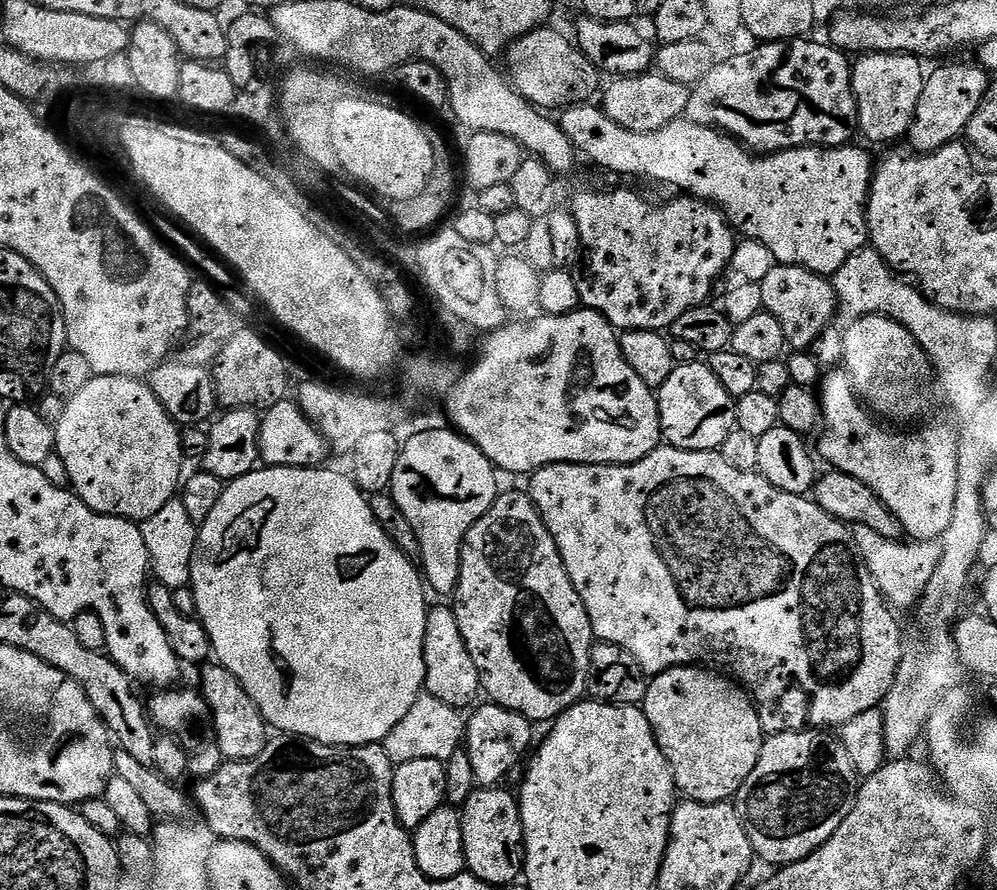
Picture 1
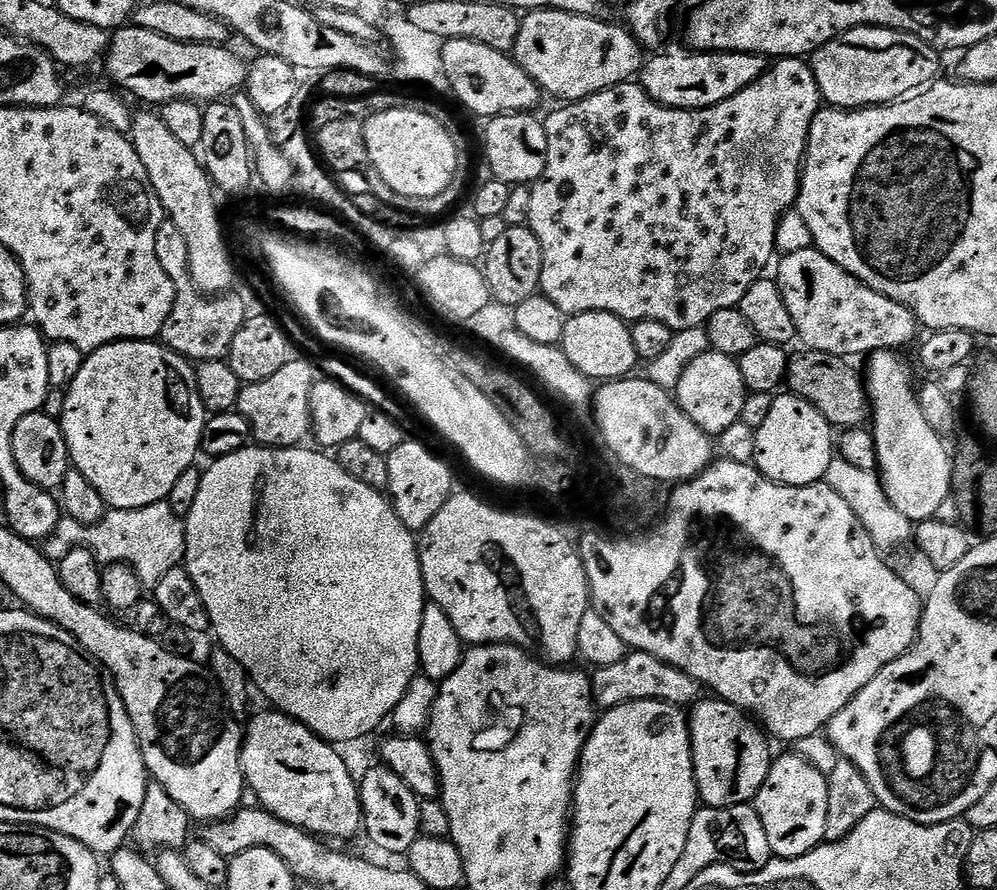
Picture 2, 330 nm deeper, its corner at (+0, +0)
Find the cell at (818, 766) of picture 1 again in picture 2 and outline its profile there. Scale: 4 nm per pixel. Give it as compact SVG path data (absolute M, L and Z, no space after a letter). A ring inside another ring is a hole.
M777 755L773 759L772 769L766 774L766 782L762 782L754 801L773 857L782 860L805 856L819 844L825 843L826 806L830 806L828 777L814 770L814 766L810 766L810 762L803 760L800 755L791 755Z

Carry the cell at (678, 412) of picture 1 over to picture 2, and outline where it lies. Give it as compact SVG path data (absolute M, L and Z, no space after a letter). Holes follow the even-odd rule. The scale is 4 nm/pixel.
M714 351L703 352L682 374L678 386L674 390L674 399L694 422L694 426L701 428L713 438L719 438L723 432L740 424L742 406L746 406L750 393L746 382L742 382L742 370L733 357L718 354Z

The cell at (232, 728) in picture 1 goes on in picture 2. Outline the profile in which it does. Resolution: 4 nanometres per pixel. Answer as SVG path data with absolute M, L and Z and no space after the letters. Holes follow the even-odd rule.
M279 710L267 711L258 713L256 717L253 715L247 721L249 724L246 724L240 750L244 783L258 794L260 807L282 822L290 822L290 826L298 826L303 832L317 838L327 838L329 841L348 840L356 831L359 833L362 828L362 813L358 780L357 777L352 777L347 762L336 753L339 751L321 736L315 736L304 724L299 724L294 717Z

